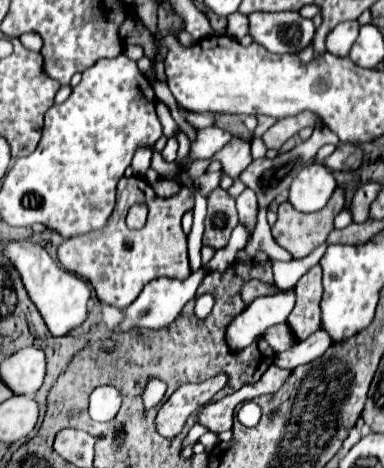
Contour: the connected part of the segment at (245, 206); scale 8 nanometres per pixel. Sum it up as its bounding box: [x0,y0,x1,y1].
[236,188,258,240]

